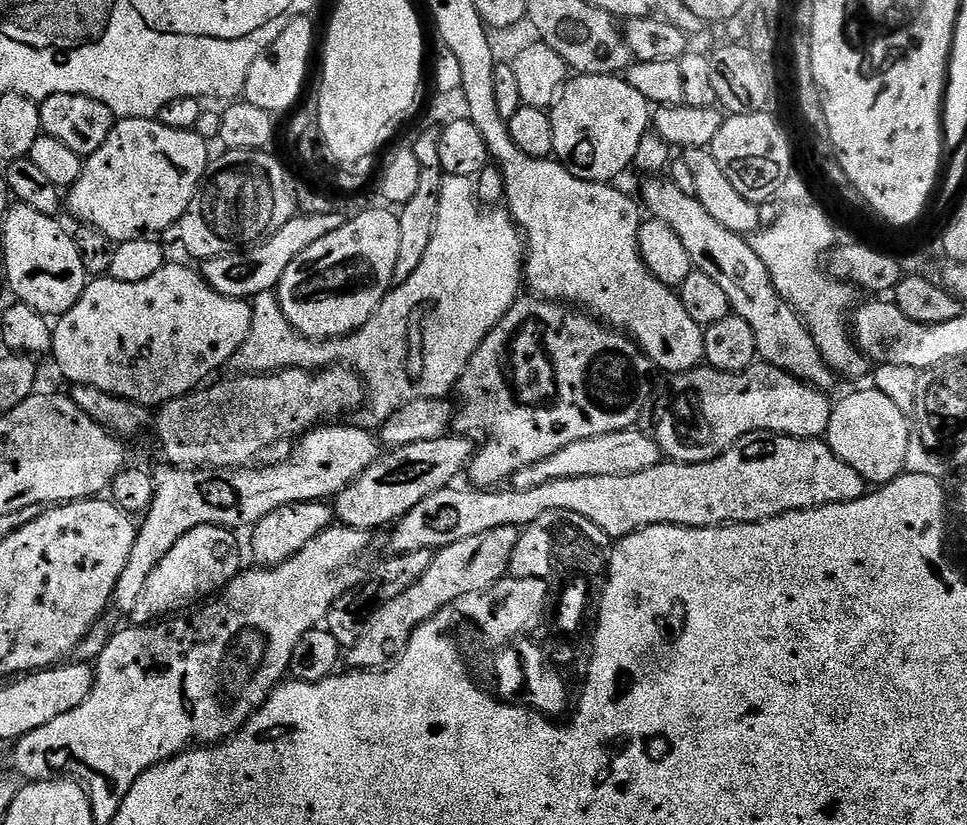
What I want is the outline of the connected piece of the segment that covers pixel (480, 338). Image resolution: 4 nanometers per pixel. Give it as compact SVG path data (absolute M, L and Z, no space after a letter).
M444 176L438 198L438 214L433 237L425 257L404 285L395 285L378 306L378 310L358 331L339 340L310 340L288 321L275 291L258 294L252 301L250 334L234 357L244 374L275 374L285 370L327 370L348 365L364 379L370 403L355 413L358 428L379 430L400 407L415 399L447 397L460 382L468 360L482 346L486 334L502 322L502 318L516 305L521 295L520 284L525 283L526 240L517 223L503 207L485 206L476 193L472 180Z

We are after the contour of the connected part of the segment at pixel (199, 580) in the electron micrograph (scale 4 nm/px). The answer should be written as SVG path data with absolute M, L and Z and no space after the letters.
M207 524L178 538L178 542L174 542L174 550L170 550L170 554L154 566L154 574L146 578L146 587L142 589L142 594L138 594L138 602L130 613L131 623L143 626L183 613L197 602L223 590L242 568L240 548L232 536L235 535L227 528Z

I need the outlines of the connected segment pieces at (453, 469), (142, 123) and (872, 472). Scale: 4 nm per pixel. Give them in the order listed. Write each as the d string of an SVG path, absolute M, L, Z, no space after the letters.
M447 434L385 453L335 497L334 514L337 521L343 527L367 532L398 522L424 498L457 481L455 479L471 465L476 453L477 445L471 440L471 437L462 434Z
M117 119L110 130L110 138L94 150L92 156L84 160L84 169L66 192L66 208L81 221L81 225L97 228L106 238L116 244L142 240L163 234L190 206L194 194L200 188L204 175L208 172L208 141L195 130L183 132L160 123L159 119L122 120Z
M875 386L867 387L835 401L826 442L830 450L834 450L834 454L846 462L846 466L858 470L865 482L883 486L897 480L905 471L906 450L910 450L914 432L908 425L911 424L909 416L902 414L902 410L898 410L898 406L894 406L894 402Z

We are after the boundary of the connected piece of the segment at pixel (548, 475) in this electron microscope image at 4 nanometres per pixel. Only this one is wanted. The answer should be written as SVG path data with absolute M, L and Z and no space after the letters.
M639 427L618 430L614 434L598 434L598 438L582 438L582 442L572 442L570 446L544 458L542 462L534 462L534 466L526 466L526 470L518 470L510 484L513 489L526 491L536 486L545 486L558 479L576 479L593 477L617 477L640 474L651 470L662 463L662 453L658 442L651 431L640 432Z

